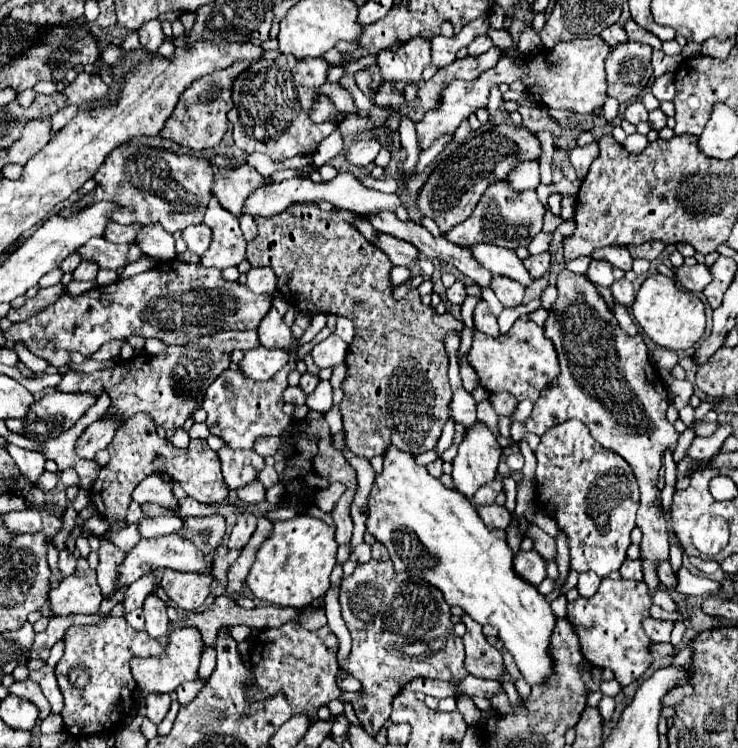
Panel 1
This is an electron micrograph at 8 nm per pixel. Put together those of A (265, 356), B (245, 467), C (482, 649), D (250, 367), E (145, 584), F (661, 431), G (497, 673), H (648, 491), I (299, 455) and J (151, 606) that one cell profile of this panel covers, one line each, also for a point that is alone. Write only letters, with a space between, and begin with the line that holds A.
A D
B
C G
E
F H
I
J

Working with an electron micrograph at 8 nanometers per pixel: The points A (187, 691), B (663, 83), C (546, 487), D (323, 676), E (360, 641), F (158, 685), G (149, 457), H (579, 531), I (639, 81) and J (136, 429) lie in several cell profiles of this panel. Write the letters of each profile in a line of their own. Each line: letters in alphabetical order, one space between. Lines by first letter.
A
B
C H
D
E
F
G J
I

